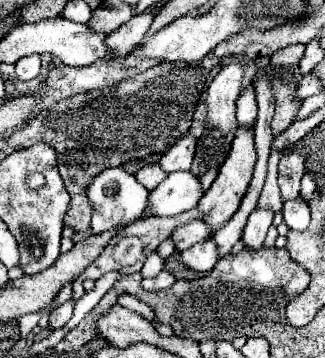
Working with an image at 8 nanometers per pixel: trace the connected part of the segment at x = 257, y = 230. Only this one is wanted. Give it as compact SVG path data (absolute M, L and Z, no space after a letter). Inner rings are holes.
M256 208L250 218L248 218L248 224L242 232L242 242L246 244L246 248L260 248L264 244L264 238L266 238L266 232L268 228L272 226L272 220L274 220L274 210L272 208Z

